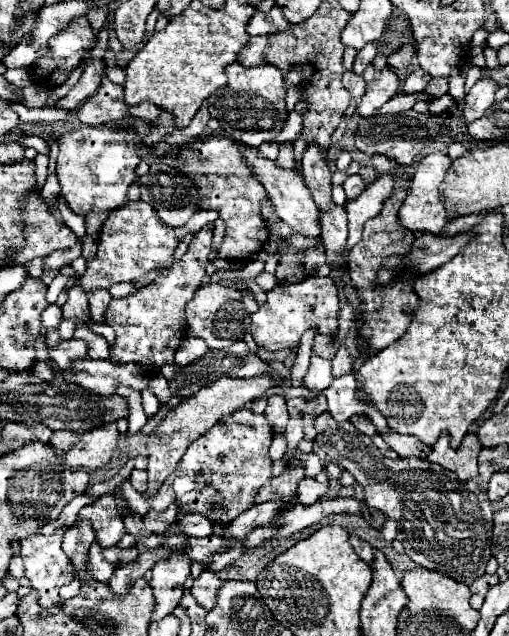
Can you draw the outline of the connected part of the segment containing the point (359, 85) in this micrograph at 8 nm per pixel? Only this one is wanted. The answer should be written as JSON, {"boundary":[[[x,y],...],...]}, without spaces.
{"boundary":[[[346,71],[346,73],[344,73],[342,85],[350,91],[350,95],[352,95],[354,99],[360,99],[360,95],[362,95],[364,89],[366,89],[366,81],[364,81],[360,75],[356,75],[354,71]]]}

